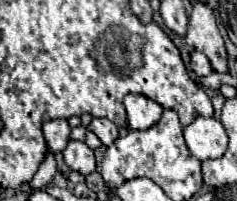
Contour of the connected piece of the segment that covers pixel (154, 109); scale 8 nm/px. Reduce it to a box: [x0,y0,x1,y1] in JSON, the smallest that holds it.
[124,94,164,130]

